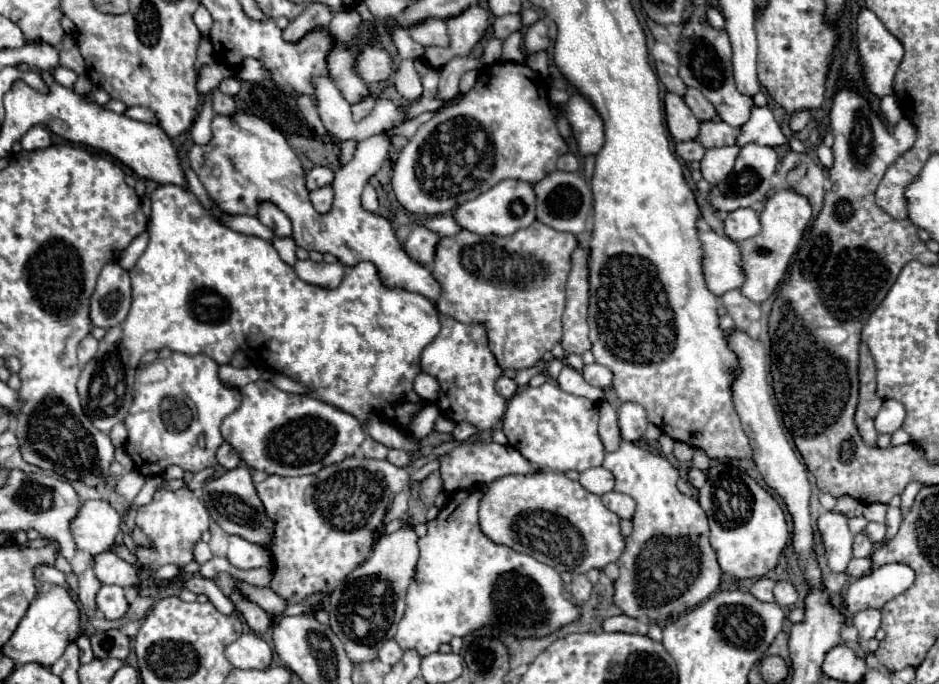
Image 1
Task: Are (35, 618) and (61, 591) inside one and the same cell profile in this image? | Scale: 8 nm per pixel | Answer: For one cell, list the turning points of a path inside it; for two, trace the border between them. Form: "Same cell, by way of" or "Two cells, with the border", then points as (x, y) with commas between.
Same cell, by way of (47, 605)

